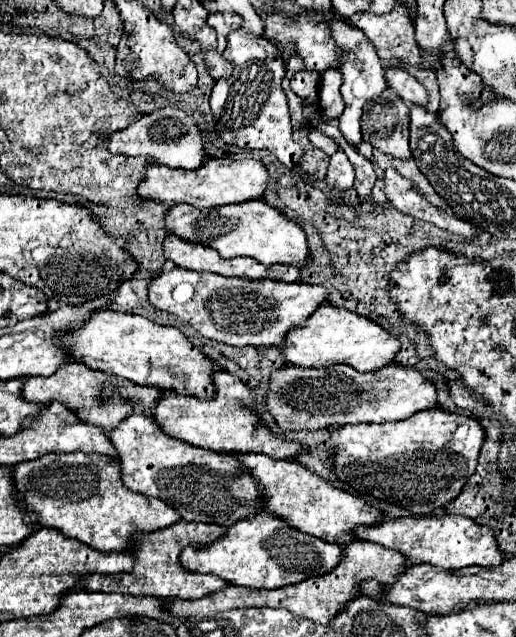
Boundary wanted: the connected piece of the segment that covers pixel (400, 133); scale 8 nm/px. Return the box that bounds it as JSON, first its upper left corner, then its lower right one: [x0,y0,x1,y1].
[361,89,409,159]

